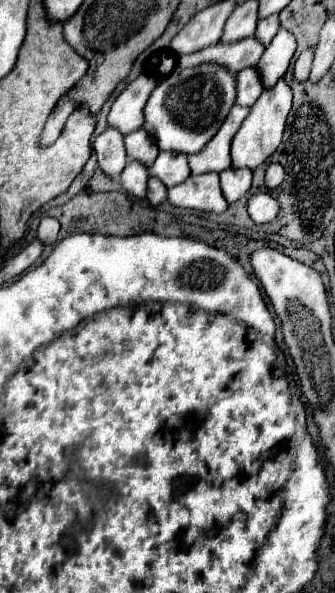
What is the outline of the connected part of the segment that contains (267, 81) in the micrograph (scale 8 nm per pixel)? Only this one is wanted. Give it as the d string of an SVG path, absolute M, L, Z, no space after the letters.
M279 29L279 33L273 37L273 41L265 47L265 51L257 63L257 73L261 73L261 81L263 81L265 89L271 89L285 75L285 71L291 63L291 57L295 53L295 47L297 47L295 37L285 29Z

